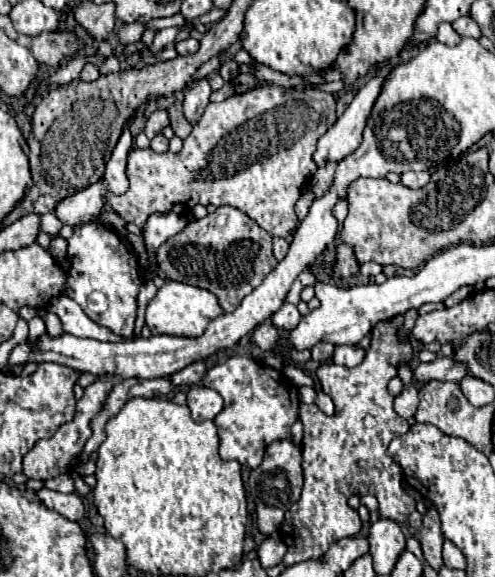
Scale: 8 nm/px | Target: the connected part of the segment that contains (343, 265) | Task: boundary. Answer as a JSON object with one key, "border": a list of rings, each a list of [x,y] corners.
{"border":[[[341,243],[337,247],[337,263],[335,263],[335,275],[337,277],[351,277],[359,271],[359,263],[353,255],[353,249],[347,243]]]}

